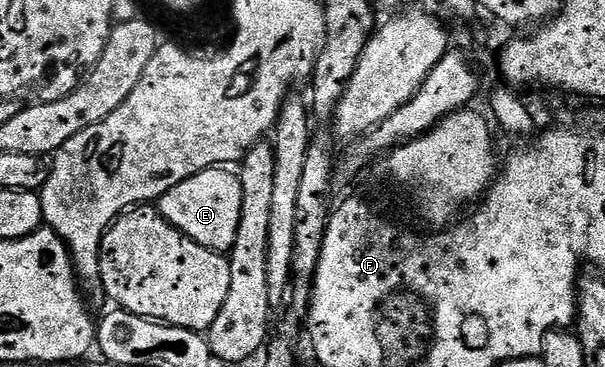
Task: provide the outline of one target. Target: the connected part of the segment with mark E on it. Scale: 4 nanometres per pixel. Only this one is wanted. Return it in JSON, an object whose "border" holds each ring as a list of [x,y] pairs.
{"border":[[[228,168],[203,170],[170,188],[158,199],[160,214],[190,240],[211,250],[227,252],[238,236],[238,216],[242,216],[242,184]]]}

